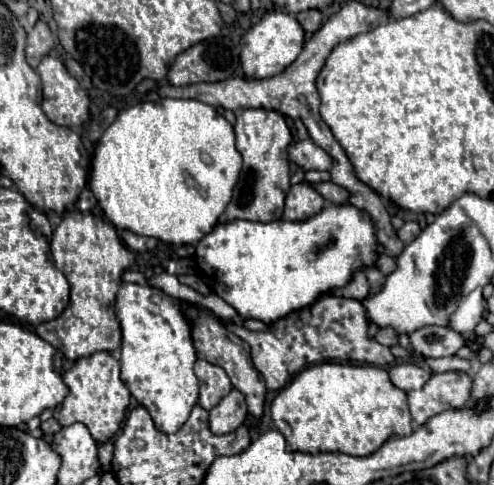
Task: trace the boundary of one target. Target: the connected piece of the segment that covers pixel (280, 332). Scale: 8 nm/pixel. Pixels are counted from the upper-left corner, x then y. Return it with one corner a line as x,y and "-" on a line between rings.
330,293
314,301
314,313
310,307
292,311
260,333
248,331
232,321
226,321
226,327
250,345
254,367
262,373
270,391
282,389
304,367
324,361
358,361
378,367
388,367
396,361
388,347
382,347
374,339
368,339
368,321
362,303

